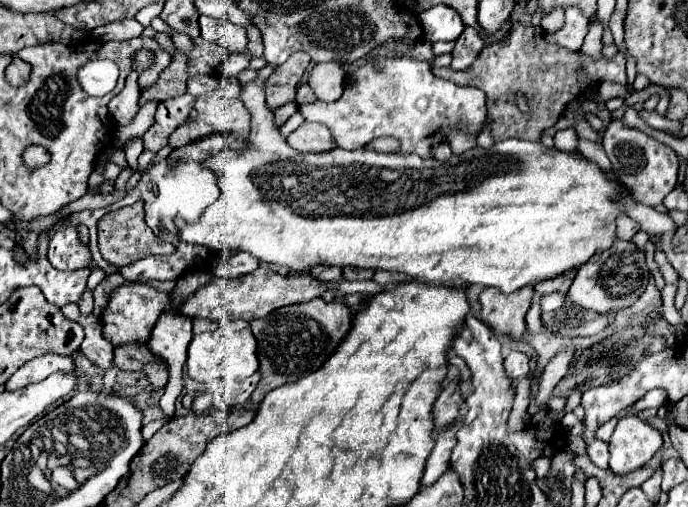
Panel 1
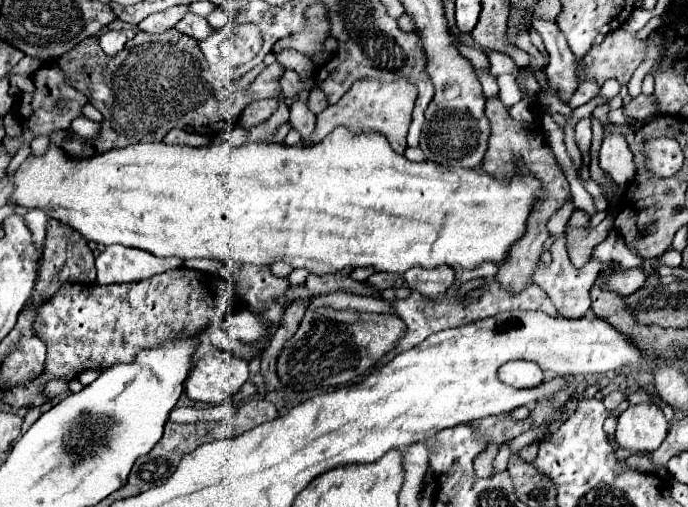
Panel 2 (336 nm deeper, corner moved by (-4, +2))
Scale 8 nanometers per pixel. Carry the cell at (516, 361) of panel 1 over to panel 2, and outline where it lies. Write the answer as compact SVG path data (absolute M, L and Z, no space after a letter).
M509 361L497 371L499 381L515 389L533 389L545 383L545 375L537 363L531 361Z

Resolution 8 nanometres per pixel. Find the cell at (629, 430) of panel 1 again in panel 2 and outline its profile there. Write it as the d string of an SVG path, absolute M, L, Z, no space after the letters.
M657 403L629 405L617 423L617 445L631 451L655 451L667 437L667 419Z

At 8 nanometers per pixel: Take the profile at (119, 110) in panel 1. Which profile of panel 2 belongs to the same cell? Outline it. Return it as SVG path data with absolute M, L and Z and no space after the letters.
M103 31L103 35L99 37L99 45L107 55L117 55L123 45L125 45L127 37L123 31Z

